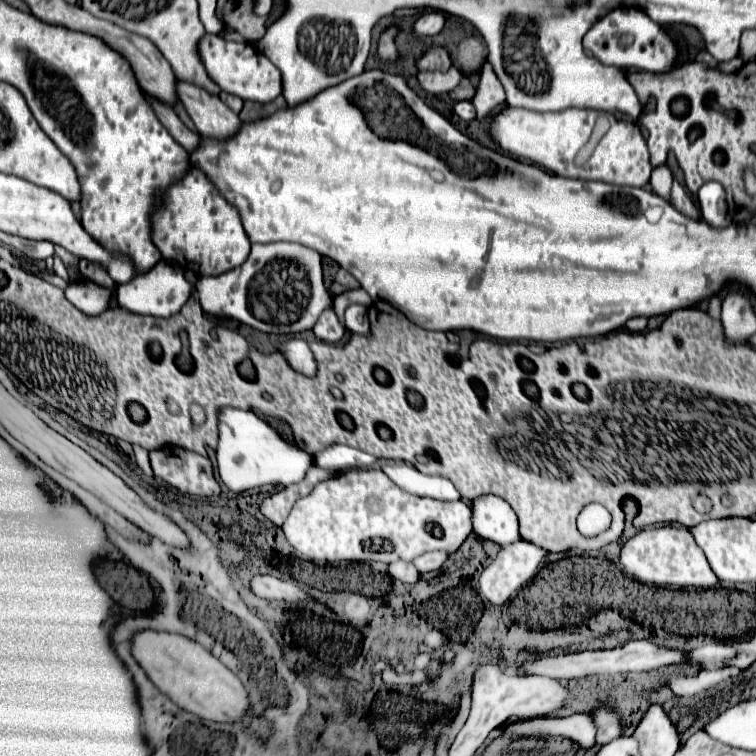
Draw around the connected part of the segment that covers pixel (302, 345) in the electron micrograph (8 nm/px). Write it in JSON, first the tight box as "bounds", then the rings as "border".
{"bounds":[277,338,317,378],"border":[[[291,338],[291,340],[285,340],[285,342],[279,342],[277,344],[277,352],[283,354],[283,358],[287,360],[287,364],[303,374],[303,376],[309,376],[313,378],[317,374],[317,362],[315,362],[315,356],[309,348],[309,344],[301,338]]]}

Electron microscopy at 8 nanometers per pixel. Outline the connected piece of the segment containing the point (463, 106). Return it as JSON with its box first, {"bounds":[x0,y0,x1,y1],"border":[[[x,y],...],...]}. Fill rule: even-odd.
{"bounds":[453,100,475,120],"border":[[[469,100],[455,102],[453,110],[455,110],[455,114],[457,114],[461,120],[473,120],[473,118],[475,118],[475,108],[471,106],[471,102],[469,102]]]}

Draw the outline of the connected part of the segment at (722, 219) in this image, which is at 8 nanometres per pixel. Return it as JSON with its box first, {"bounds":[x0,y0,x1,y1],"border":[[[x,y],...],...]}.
{"bounds":[699,182,733,226],"border":[[[705,182],[699,188],[699,208],[703,220],[711,222],[713,226],[729,226],[733,217],[728,211],[725,190],[719,182]]]}

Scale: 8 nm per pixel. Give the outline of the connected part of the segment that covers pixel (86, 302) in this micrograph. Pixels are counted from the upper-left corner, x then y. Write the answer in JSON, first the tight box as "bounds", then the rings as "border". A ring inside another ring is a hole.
{"bounds":[65,282,111,316],"border":[[[71,282],[65,290],[65,296],[81,312],[85,312],[89,316],[95,316],[95,314],[101,314],[103,310],[107,310],[111,292],[107,288],[101,288],[101,286],[93,284],[93,282],[81,282],[81,284]]]}

